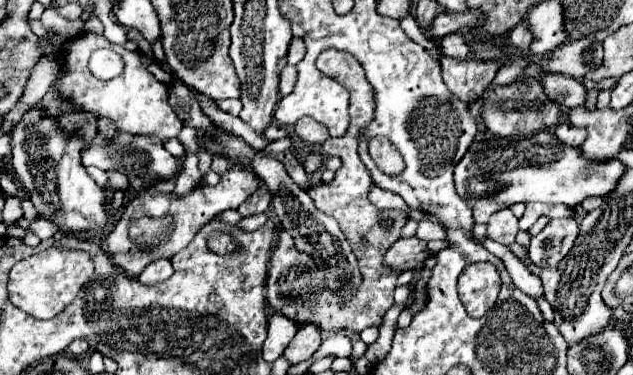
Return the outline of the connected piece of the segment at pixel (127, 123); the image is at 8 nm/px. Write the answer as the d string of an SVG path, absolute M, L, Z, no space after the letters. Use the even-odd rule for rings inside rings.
M84 34L84 36L78 36L76 40L70 40L70 50L64 56L64 66L68 68L68 74L58 80L56 88L76 108L92 112L96 116L108 116L114 122L116 130L122 130L122 132L156 136L160 140L178 136L182 122L178 120L178 116L172 112L168 104L168 90L142 66L142 58L138 52L124 52L124 48L110 44L104 36ZM110 46L114 46L114 50L124 56L126 60L124 72L112 80L98 80L88 70L90 54L98 48L110 48Z

